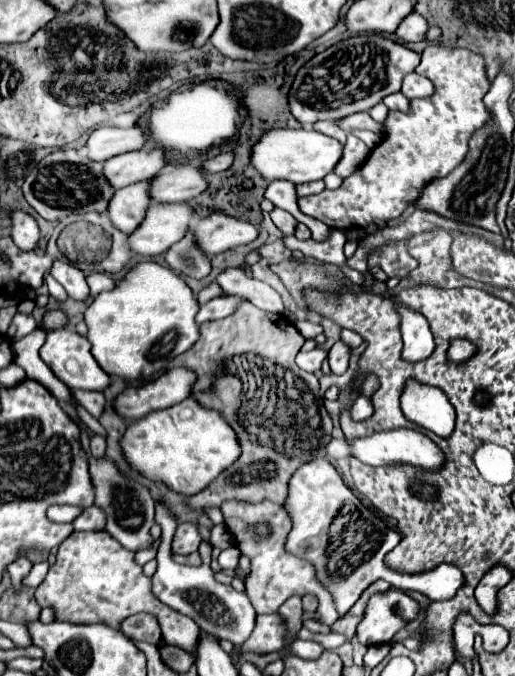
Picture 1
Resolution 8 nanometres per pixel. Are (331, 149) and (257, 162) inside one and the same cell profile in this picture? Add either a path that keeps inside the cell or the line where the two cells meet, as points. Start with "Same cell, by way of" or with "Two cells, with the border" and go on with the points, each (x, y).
Same cell, by way of (294, 153)

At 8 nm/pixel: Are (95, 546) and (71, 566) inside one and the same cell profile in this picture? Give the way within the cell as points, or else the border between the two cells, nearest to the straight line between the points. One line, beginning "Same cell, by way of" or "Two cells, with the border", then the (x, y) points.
Same cell, by way of (83, 558)

